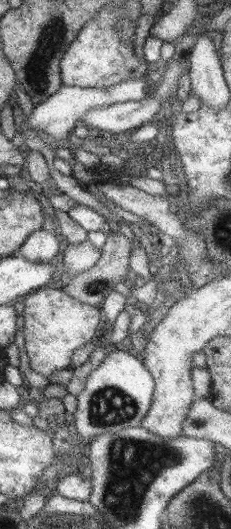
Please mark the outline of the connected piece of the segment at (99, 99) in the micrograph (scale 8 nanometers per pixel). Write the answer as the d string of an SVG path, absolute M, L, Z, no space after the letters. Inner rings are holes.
M148 77L129 79L104 89L80 88L76 86L61 85L56 92L47 97L41 104L35 105L29 118L25 121L25 127L31 127L34 131L42 131L44 135L50 135L62 143L66 143L66 133L70 133L74 127L74 121L81 119L81 115L90 108L104 107L113 103L138 101L144 98L146 85L152 83Z

